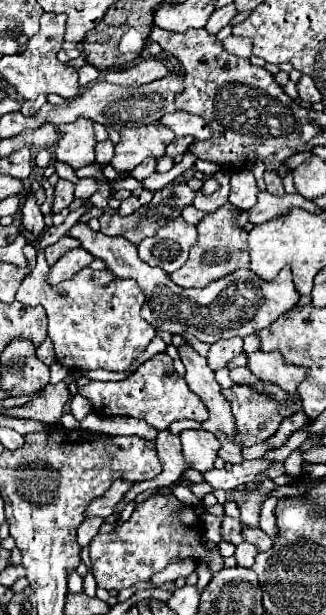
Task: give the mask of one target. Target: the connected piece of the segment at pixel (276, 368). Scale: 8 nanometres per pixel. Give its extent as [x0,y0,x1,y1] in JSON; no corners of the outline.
[249,352,307,402]

